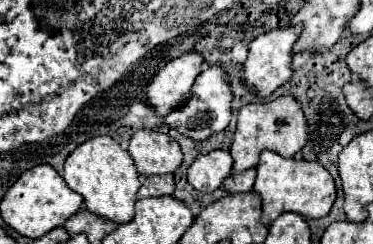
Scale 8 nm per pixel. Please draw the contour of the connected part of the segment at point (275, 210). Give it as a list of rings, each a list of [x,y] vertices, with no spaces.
[[[263,151],[257,165],[257,179],[253,191],[263,199],[261,223],[271,225],[281,213],[293,211],[305,219],[325,217],[335,203],[335,181],[321,163],[307,163],[305,159],[283,159],[273,151]]]

